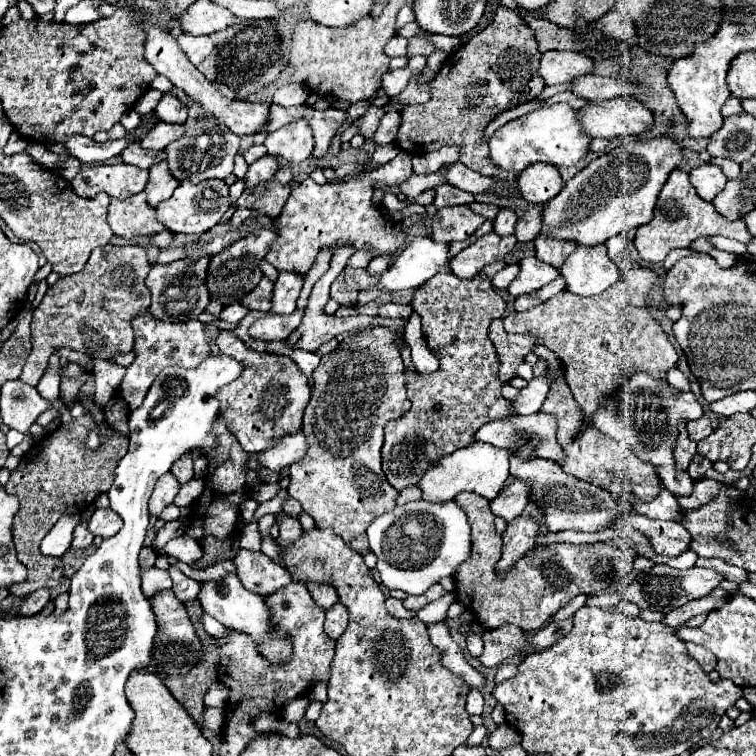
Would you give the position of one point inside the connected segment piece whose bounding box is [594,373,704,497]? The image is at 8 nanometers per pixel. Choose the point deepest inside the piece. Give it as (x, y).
(641, 415)

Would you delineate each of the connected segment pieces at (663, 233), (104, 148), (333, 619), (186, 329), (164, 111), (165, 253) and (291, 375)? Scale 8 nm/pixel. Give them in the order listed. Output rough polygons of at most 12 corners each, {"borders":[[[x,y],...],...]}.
{"borders":[[[674,169],[654,219],[636,229],[640,259],[662,263],[672,249],[708,235],[744,245],[748,227],[726,223]],[[136,133],[122,139],[94,143],[70,137],[66,147],[82,163],[96,163],[120,155]],[[346,607],[326,611],[326,635],[338,639],[348,625]],[[132,319],[134,361],[118,387],[138,409],[164,367],[198,367],[210,341],[198,319]],[[172,93],[162,95],[156,113],[166,123],[184,123],[188,109]],[[184,247],[160,251],[157,263],[168,264],[186,257]],[[216,345],[244,365],[220,415],[244,451],[302,427],[310,385],[290,357]]]}

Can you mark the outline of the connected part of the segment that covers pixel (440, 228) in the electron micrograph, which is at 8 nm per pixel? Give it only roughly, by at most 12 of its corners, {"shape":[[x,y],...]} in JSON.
{"shape":[[442,207],[432,241],[470,237],[486,219],[470,207]]}

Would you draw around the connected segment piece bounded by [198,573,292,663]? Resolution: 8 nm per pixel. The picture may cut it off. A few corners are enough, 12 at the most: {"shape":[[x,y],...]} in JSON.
{"shape":[[236,573],[202,581],[202,609],[254,637],[272,663],[288,661],[290,639],[270,635],[266,601]]}

